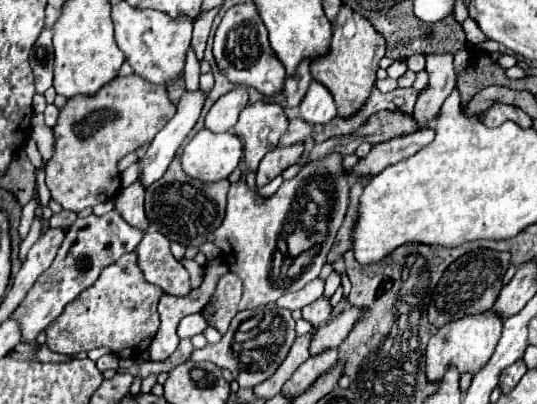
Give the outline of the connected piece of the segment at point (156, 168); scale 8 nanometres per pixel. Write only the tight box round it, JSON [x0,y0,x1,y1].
[140,88,208,186]

